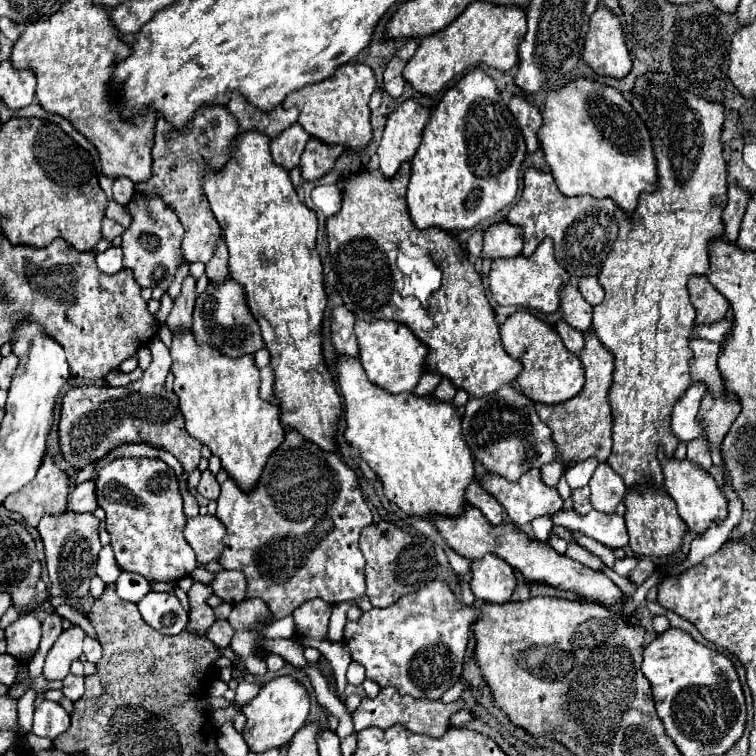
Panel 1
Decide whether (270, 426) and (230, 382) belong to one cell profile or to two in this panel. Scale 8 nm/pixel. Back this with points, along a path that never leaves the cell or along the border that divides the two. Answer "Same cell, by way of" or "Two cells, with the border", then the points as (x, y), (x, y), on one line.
Same cell, by way of (239, 409)

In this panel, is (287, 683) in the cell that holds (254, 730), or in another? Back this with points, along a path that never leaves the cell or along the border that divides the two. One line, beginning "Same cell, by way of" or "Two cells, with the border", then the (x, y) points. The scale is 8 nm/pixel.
Same cell, by way of (278, 713)

